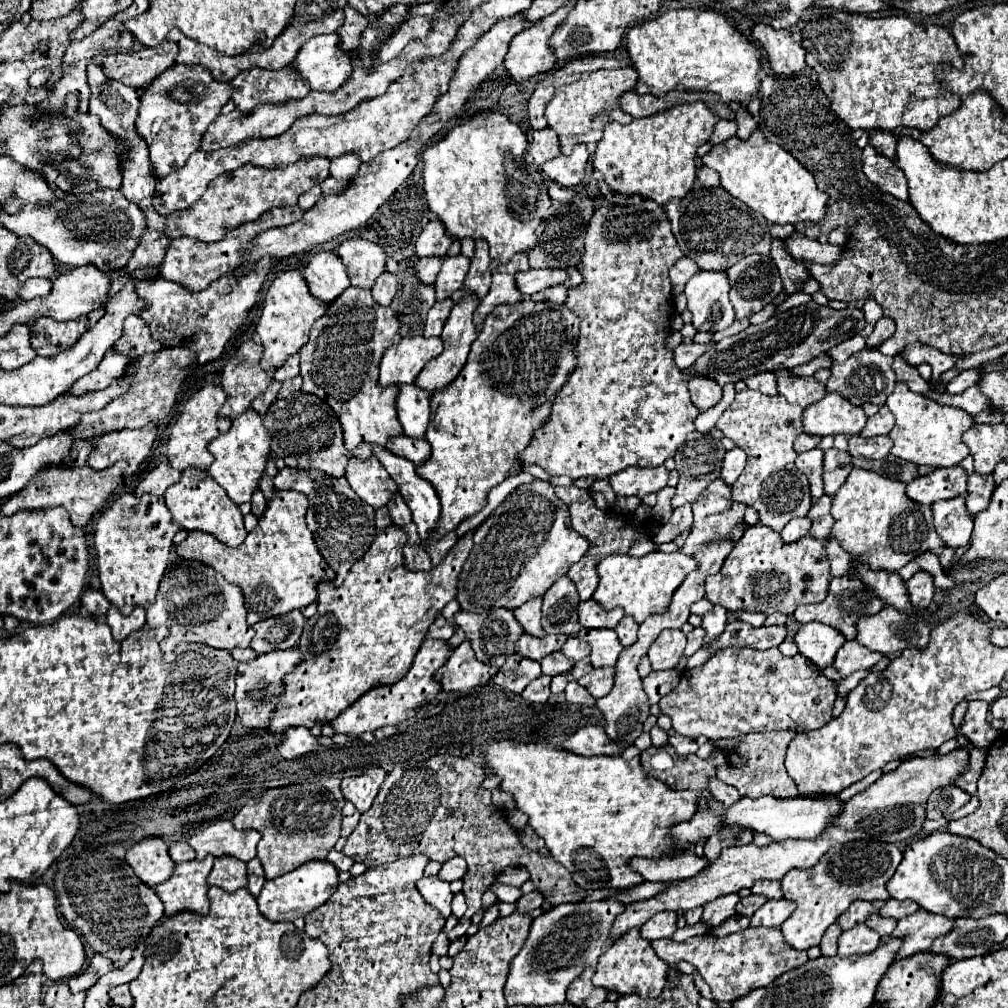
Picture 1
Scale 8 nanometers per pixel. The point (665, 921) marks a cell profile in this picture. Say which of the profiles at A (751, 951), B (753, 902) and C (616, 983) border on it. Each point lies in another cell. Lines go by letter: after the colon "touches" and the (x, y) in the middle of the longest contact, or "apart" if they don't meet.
A: touches (660, 938)
B: apart
C: touches (643, 937)

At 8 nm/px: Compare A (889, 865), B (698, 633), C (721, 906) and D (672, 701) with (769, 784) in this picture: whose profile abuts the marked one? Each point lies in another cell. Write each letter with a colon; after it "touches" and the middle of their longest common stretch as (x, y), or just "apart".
A: apart
B: apart
C: apart
D: touches (755, 731)

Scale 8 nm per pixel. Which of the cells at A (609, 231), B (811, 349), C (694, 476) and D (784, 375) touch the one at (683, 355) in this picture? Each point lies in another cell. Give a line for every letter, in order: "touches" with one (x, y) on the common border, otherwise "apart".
A: touches (675, 362)
B: touches (701, 355)
C: apart
D: apart

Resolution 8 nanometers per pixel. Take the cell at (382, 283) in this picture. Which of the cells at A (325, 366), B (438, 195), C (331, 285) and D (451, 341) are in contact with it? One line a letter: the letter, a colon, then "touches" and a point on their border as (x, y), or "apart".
A: touches (377, 301)
B: apart
C: apart
D: apart

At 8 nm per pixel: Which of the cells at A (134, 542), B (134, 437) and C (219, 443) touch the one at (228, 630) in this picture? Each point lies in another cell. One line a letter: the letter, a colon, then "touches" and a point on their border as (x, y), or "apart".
A: touches (159, 583)
B: apart
C: apart

